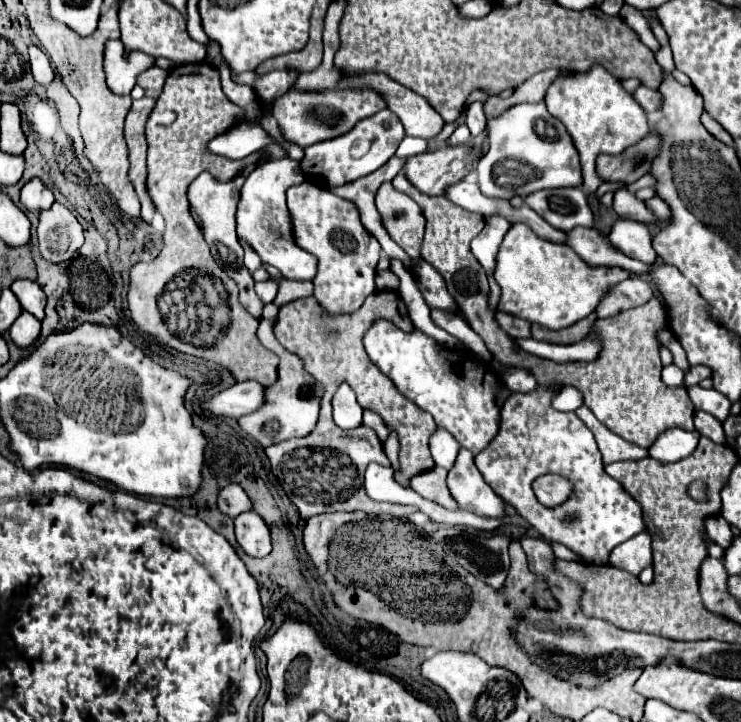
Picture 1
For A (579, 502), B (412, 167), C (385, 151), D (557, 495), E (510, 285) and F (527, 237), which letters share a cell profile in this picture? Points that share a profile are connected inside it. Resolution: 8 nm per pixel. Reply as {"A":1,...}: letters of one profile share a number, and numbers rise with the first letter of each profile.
{"A":1,"B":2,"C":3,"D":4,"E":5,"F":5}

